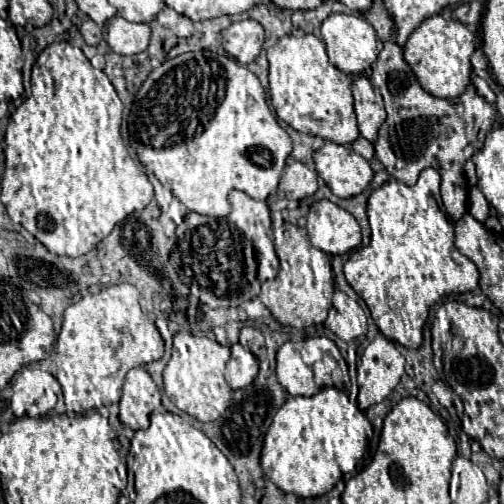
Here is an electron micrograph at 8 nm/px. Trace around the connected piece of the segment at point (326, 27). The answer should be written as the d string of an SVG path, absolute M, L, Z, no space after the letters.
M331 13L323 23L321 23L321 39L327 45L327 55L329 61L351 75L363 73L379 55L377 47L377 33L375 29L361 17L361 15L351 15L351 13Z

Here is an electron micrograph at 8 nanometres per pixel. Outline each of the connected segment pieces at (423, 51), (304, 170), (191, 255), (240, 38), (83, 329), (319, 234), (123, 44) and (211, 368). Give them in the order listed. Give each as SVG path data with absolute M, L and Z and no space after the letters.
M441 15L425 19L407 39L403 47L403 57L409 63L411 71L417 75L417 81L425 91L435 97L451 99L459 97L469 85L471 75L471 53L473 53L473 33L459 21L445 21Z
M291 161L281 175L279 189L287 199L303 199L317 191L317 171L309 169L301 161Z
M237 189L229 193L229 203L231 213L221 219L189 213L177 229L179 259L171 259L175 271L191 293L213 309L243 305L259 295L261 284L275 278L279 271L267 203L251 199Z
M243 19L231 23L223 31L223 47L225 51L239 61L241 65L247 65L257 59L263 47L265 31L255 19Z
M129 283L111 285L99 293L85 295L65 309L63 329L57 337L57 381L65 397L65 414L83 413L103 405L119 403L125 373L163 357L163 339L157 327L141 311L141 295Z
M329 199L311 205L307 215L307 233L313 247L329 255L347 253L361 243L361 227L355 217Z
M123 17L107 21L107 43L119 55L137 55L147 49L151 27L147 23L131 23Z
M177 333L173 337L173 353L171 359L163 371L163 383L167 397L185 413L191 417L207 423L221 417L221 413L231 403L231 387L227 385L223 371L225 363L229 361L229 347L219 345L217 341L211 341L207 337L197 337L191 333Z

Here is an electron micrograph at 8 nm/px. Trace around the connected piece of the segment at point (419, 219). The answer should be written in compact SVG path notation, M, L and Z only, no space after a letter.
M427 167L421 171L413 187L403 187L401 181L385 181L379 189L369 195L367 217L371 223L371 241L367 247L349 255L345 263L345 279L355 289L357 295L367 303L371 317L375 319L379 331L393 343L407 349L417 349L423 341L423 325L429 307L443 295L473 291L479 281L477 265L457 251L453 245L453 221L445 215L441 207L441 175L437 169Z

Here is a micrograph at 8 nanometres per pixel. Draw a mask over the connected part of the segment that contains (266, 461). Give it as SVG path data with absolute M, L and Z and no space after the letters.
M325 387L313 397L289 397L285 405L275 413L271 427L267 429L263 451L261 451L261 467L265 475L283 491L283 493L295 493L297 497L319 497L325 495L335 487L337 481L341 481L347 473L353 473L357 467L357 461L363 457L369 433L367 433L369 421L365 413L357 407L357 403L349 401L347 393Z

